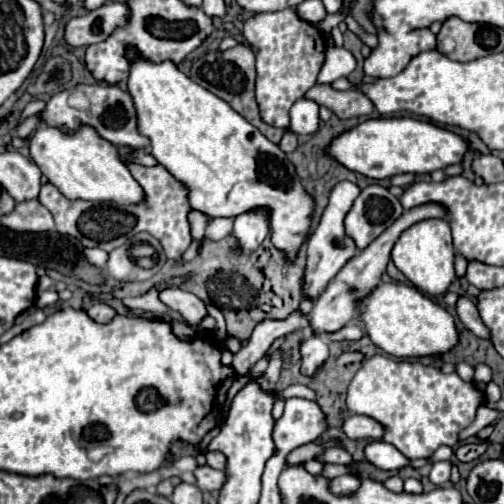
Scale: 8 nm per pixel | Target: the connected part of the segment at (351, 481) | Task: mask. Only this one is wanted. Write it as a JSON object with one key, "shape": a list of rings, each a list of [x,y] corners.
{"shape":[[[350,473],[350,475],[340,475],[340,477],[334,477],[328,481],[328,487],[330,487],[330,493],[334,495],[354,495],[354,491],[358,491],[360,487],[360,477]]]}

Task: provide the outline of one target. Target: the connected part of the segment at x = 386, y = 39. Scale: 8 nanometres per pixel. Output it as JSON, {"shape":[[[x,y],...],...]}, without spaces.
{"shape":[[[418,29],[412,33],[378,31],[378,45],[370,57],[364,59],[364,73],[370,77],[394,77],[398,75],[414,55],[436,49],[436,35],[430,29]]]}

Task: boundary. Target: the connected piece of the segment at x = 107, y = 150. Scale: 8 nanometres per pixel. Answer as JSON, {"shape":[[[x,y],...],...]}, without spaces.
{"shape":[[[42,125],[28,141],[30,158],[52,185],[68,199],[110,201],[118,205],[136,205],[144,201],[140,183],[132,177],[126,161],[120,157],[116,145],[102,139],[90,125],[80,125],[72,133],[62,133],[58,127]]]}

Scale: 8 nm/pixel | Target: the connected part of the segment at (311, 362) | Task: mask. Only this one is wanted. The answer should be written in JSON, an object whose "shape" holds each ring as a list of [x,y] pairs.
{"shape":[[[310,335],[310,339],[302,343],[300,353],[302,353],[302,375],[308,375],[308,377],[312,377],[318,371],[318,367],[322,367],[324,361],[328,359],[328,347],[318,335]]]}

